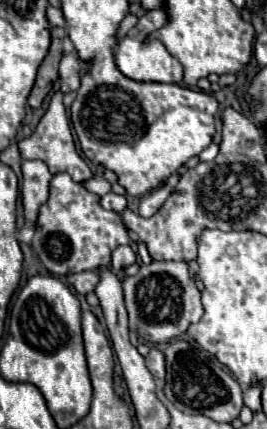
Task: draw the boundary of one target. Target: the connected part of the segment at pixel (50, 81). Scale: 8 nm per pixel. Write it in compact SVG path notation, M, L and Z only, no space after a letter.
M53 27L51 31L51 47L49 47L49 53L45 57L45 61L41 63L39 67L39 73L37 73L37 81L35 81L35 87L29 95L29 105L31 107L41 107L43 99L49 95L49 91L53 89L59 73L59 59L63 57L63 37L65 37L65 29L63 27Z

